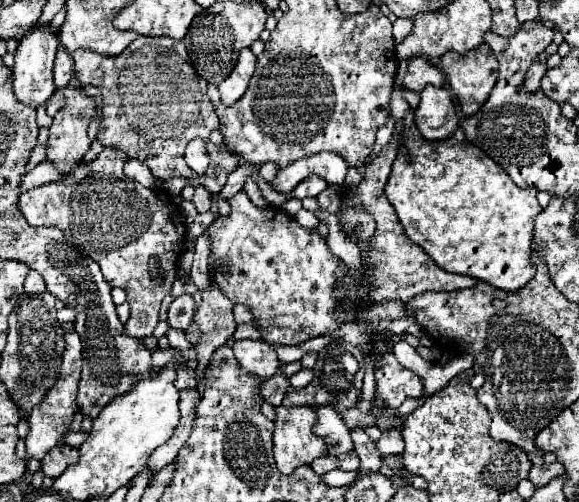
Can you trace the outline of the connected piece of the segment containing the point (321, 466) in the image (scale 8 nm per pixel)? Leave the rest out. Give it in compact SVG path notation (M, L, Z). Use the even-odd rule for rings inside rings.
M329 454L327 456L321 456L321 458L315 458L313 464L311 464L311 468L321 476L321 474L337 468L337 458L335 456L329 456Z

